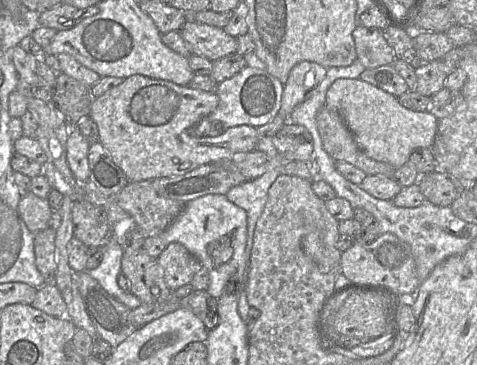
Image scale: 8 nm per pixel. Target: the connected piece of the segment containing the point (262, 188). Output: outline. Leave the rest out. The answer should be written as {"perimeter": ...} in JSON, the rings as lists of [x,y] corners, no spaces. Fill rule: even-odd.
{"perimeter":[[[282,166],[275,167],[255,180],[245,181],[234,186],[226,194],[229,201],[244,209],[247,213],[246,256],[248,259],[254,242],[256,223],[268,200],[268,191],[281,174]]]}

